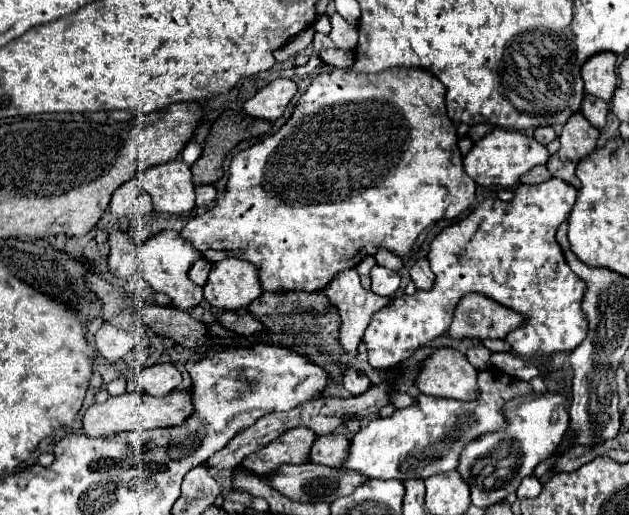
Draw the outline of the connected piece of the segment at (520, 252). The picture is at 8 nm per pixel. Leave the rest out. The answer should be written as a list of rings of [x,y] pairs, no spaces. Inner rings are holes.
[[[552,178],[542,184],[520,184],[514,200],[486,200],[464,220],[442,230],[432,240],[428,252],[428,262],[436,276],[434,288],[396,298],[372,318],[376,334],[380,334],[378,368],[394,366],[418,346],[446,332],[458,300],[468,292],[482,292],[526,316],[526,324],[506,336],[518,354],[572,352],[586,338],[588,326],[580,308],[586,284],[570,272],[554,236],[574,202],[576,188],[564,180]]]

